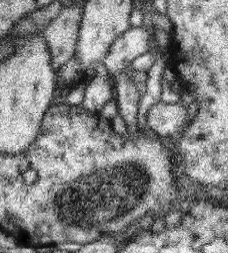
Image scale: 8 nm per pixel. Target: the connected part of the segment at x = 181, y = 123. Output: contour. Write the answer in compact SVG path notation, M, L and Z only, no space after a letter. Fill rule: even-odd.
M180 101L175 103L155 103L147 111L146 129L153 131L160 138L165 136L178 136L187 127L186 107Z

